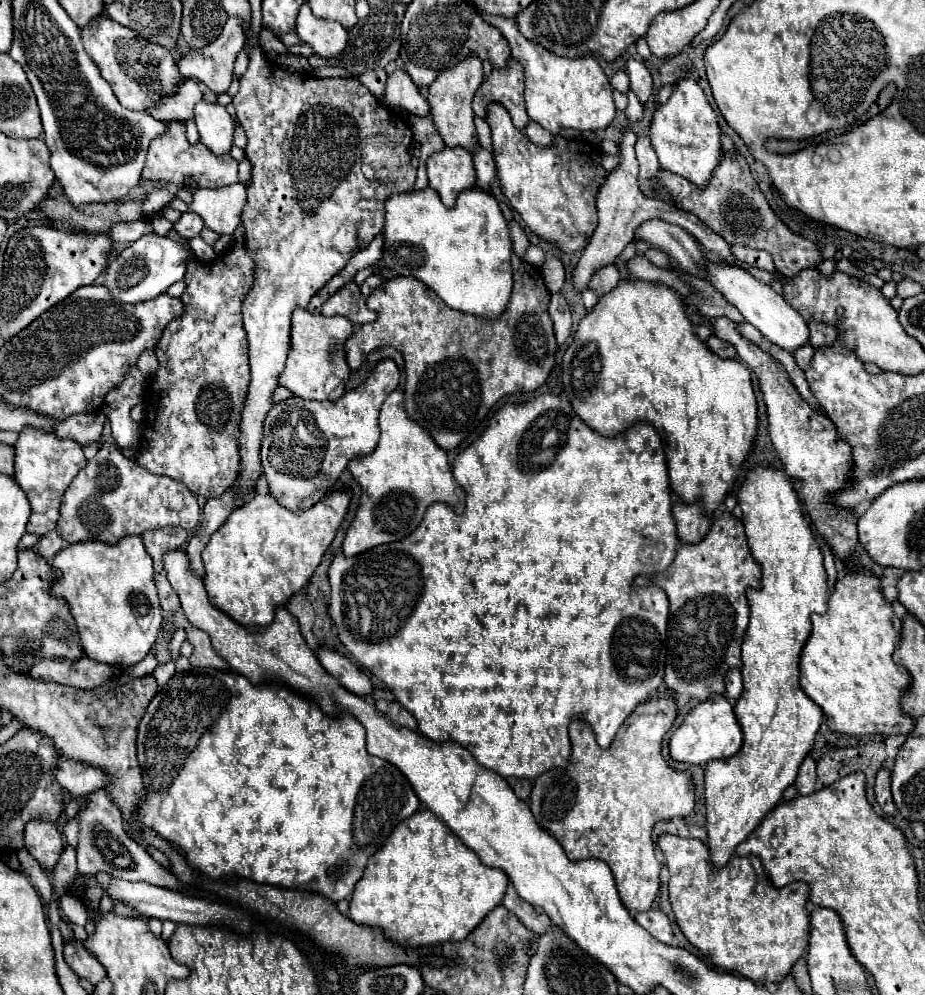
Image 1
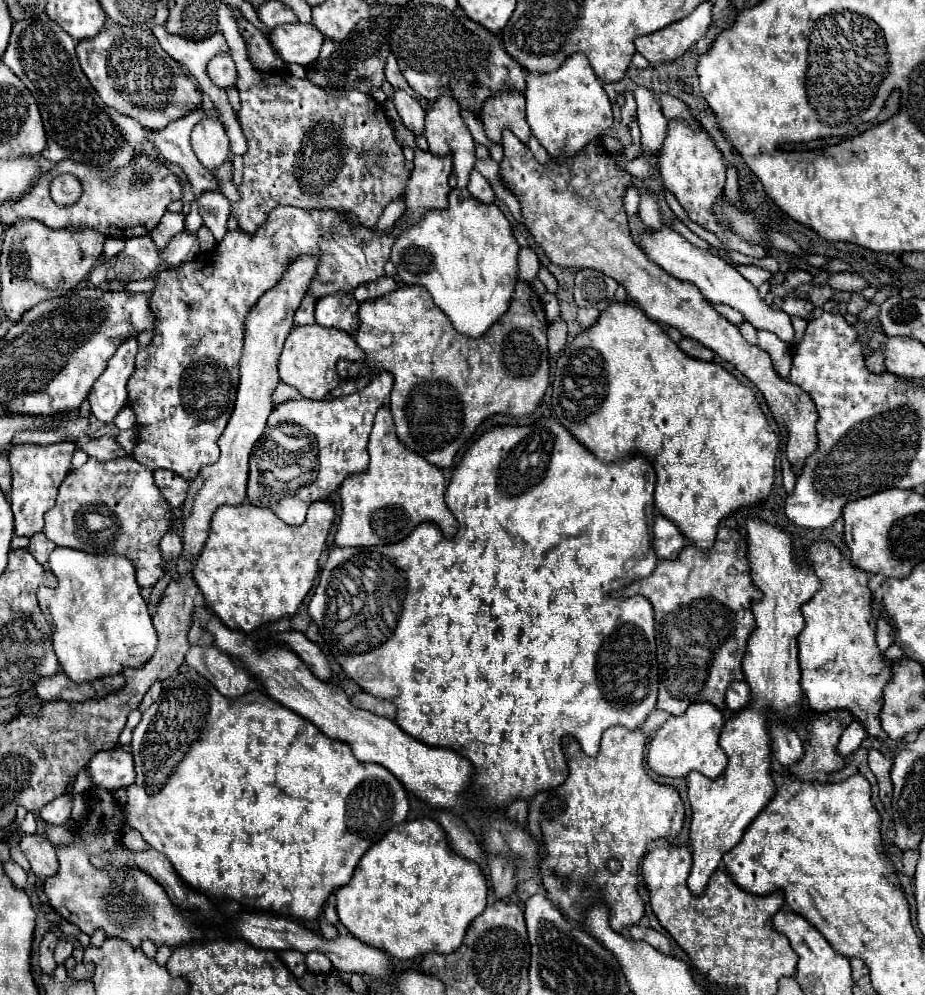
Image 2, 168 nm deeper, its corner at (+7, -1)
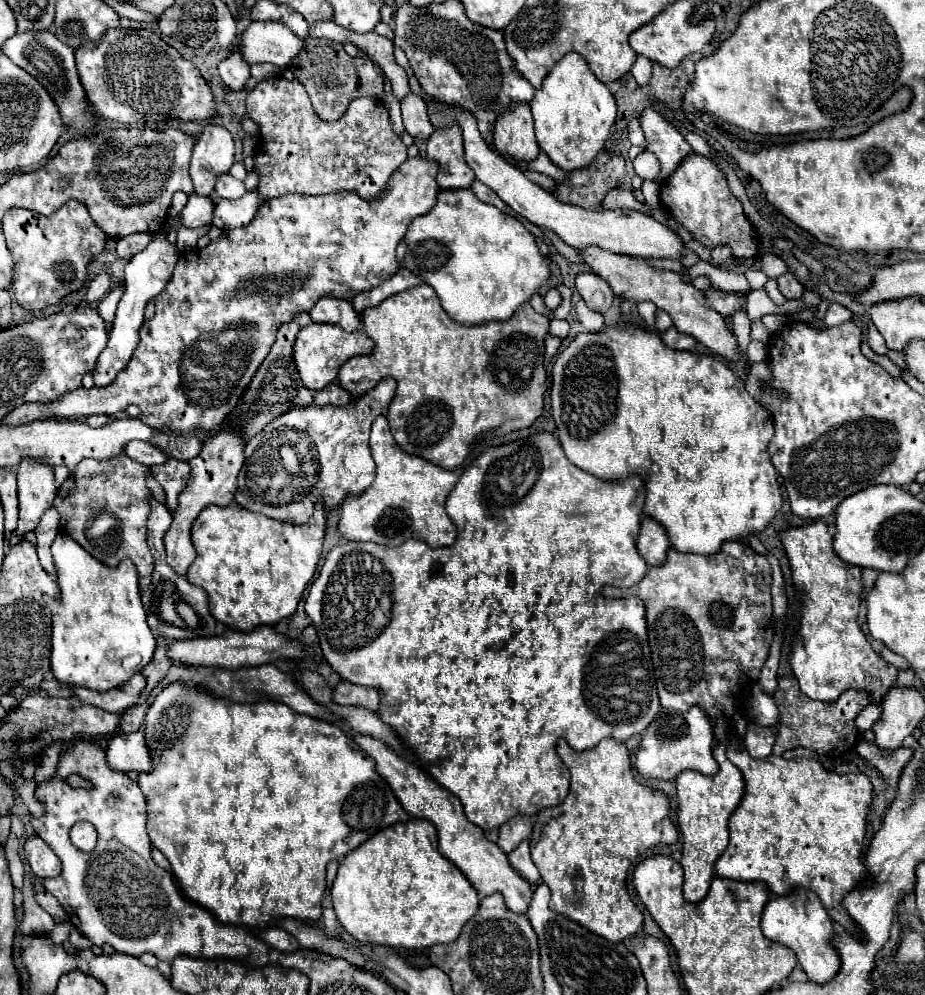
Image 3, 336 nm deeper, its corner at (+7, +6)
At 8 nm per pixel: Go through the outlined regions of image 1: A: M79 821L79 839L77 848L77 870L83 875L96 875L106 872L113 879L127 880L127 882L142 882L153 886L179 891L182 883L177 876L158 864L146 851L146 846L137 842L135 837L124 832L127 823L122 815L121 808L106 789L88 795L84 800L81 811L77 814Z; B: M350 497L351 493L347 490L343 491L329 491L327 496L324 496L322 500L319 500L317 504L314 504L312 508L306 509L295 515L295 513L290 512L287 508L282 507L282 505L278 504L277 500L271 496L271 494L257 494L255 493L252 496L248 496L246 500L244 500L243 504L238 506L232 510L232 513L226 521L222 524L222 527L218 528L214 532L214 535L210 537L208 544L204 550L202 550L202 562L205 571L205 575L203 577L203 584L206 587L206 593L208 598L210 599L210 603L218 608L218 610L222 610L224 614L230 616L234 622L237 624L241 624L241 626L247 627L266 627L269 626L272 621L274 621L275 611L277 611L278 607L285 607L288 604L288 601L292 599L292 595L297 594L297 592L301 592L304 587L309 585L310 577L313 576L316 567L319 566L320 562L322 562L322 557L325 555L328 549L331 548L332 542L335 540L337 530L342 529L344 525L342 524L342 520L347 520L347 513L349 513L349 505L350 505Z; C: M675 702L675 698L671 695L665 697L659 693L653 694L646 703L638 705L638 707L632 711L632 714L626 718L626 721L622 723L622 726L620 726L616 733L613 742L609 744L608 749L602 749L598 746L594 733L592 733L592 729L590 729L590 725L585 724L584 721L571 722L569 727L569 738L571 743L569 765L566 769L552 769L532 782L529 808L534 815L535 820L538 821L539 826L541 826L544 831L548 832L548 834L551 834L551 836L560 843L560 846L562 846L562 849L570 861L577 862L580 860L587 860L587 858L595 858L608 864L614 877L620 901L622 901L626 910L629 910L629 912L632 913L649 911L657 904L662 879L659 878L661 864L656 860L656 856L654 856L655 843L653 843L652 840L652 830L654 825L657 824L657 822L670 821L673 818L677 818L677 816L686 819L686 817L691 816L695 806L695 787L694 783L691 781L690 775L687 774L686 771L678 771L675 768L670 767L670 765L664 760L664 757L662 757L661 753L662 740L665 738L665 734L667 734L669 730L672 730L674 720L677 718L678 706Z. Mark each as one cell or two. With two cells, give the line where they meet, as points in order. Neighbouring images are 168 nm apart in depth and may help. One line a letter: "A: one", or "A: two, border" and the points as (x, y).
A: one
B: one
C: one

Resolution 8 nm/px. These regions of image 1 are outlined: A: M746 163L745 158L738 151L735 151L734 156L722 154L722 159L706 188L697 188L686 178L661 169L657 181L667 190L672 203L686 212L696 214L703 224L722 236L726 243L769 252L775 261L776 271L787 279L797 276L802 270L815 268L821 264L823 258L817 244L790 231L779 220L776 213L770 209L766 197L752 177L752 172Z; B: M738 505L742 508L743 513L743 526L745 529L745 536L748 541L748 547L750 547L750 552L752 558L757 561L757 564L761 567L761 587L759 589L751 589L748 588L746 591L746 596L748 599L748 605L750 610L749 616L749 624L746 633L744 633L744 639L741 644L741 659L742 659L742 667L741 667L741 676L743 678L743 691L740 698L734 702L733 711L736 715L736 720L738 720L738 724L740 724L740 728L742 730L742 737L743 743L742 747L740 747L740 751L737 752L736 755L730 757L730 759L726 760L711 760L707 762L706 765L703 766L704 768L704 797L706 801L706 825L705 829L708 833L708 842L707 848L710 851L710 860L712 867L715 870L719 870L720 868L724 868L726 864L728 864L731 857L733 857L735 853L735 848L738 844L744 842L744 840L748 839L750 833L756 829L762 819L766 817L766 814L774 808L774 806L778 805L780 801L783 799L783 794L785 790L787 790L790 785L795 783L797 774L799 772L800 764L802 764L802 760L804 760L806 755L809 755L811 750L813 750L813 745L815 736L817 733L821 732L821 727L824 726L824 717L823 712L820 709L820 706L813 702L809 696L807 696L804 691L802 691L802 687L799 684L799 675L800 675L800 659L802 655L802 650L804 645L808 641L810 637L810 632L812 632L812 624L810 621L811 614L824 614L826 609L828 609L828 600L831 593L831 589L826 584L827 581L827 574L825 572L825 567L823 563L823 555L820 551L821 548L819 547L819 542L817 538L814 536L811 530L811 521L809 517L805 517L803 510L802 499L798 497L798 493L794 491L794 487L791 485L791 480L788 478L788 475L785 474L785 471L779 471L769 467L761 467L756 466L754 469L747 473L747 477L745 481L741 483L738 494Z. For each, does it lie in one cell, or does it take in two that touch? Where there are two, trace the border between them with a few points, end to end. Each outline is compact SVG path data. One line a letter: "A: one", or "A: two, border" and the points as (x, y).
A: one
B: one

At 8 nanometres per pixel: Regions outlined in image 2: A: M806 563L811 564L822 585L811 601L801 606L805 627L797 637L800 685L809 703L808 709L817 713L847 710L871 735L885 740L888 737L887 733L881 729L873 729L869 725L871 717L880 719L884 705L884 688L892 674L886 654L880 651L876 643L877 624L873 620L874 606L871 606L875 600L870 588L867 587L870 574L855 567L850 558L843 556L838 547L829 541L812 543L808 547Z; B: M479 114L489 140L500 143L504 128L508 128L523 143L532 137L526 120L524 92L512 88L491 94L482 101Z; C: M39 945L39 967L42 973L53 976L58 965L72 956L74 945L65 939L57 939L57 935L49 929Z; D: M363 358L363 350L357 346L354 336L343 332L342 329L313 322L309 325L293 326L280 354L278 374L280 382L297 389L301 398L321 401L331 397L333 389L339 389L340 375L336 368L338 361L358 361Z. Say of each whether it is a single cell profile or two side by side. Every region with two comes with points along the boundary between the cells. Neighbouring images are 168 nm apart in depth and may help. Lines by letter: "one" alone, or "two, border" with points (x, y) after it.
A: one
B: one
C: two, border (58, 939), (53, 950), (53, 958), (58, 964)
D: one

